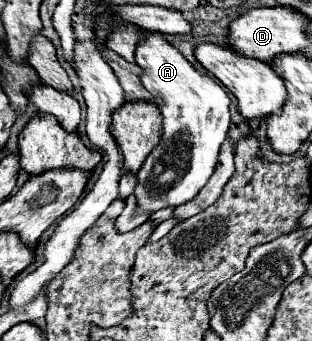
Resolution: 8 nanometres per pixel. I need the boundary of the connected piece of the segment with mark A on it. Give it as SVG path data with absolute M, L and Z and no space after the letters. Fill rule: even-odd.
M141 33L143 35L135 51L135 61L145 71L145 75L141 75L141 83L149 93L153 93L155 103L163 115L163 137L137 173L139 187L135 189L135 195L139 199L139 211L157 211L163 207L177 207L191 201L213 175L219 147L225 141L231 125L231 99L213 77L205 75L193 63L189 63L181 55L181 51L175 49L161 33ZM165 153L177 153L185 161L183 173L169 187L149 187L155 183L155 163L159 163Z

